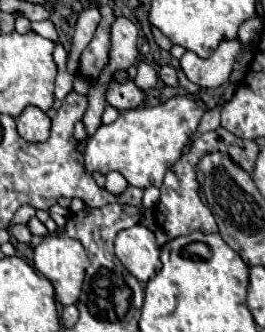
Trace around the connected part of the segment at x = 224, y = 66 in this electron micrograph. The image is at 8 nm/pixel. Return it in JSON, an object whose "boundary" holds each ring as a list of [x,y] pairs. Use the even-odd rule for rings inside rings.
{"boundary":[[[223,39],[219,47],[207,59],[187,51],[181,57],[181,69],[187,79],[199,87],[221,87],[229,81],[229,75],[243,51],[243,45],[237,39]]]}

